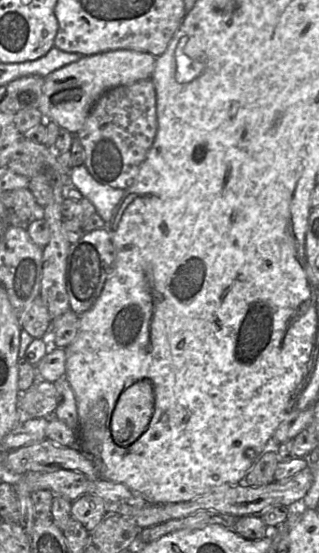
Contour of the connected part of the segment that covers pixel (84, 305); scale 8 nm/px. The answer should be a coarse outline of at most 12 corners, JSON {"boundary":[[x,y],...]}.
{"boundary":[[105,228],[69,246],[65,288],[77,315],[89,310],[113,269]]}

